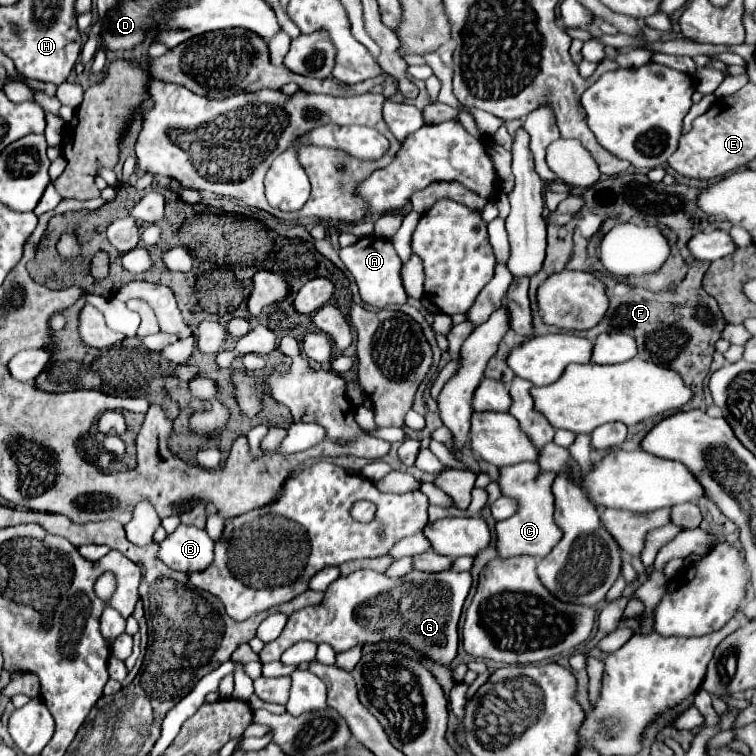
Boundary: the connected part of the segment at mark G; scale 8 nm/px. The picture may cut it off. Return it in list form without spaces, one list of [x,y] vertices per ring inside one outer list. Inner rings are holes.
[[[357,570],[349,576],[339,576],[327,588],[321,604],[307,606],[289,616],[281,636],[263,648],[259,658],[263,664],[275,662],[289,646],[301,640],[311,640],[315,644],[325,642],[335,652],[345,652],[357,644],[365,646],[379,642],[397,642],[413,648],[423,658],[429,658],[449,668],[457,658],[459,646],[457,626],[469,588],[471,588],[469,572],[449,572],[449,570],[437,574],[413,570],[399,580],[397,578],[391,580],[385,574],[369,570]],[[367,582],[369,582],[369,600],[365,600],[367,604],[363,606],[369,606],[369,612],[365,610],[361,612],[361,608],[357,608],[361,606],[357,594],[363,586],[367,586]]]

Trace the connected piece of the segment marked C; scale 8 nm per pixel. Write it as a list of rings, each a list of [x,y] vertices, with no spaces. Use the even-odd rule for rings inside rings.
[[[521,462],[513,466],[499,468],[499,486],[503,496],[511,496],[519,500],[519,512],[511,518],[497,522],[497,550],[501,558],[511,556],[533,556],[533,558],[545,558],[553,546],[561,540],[561,528],[557,528],[555,520],[551,518],[553,512],[553,484],[555,476],[553,472],[541,472],[539,464],[535,462]]]

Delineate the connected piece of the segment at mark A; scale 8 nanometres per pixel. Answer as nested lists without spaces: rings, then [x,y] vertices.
[[[375,236],[369,238],[361,238],[357,244],[347,246],[341,250],[341,260],[347,266],[347,270],[353,274],[361,298],[375,306],[375,308],[385,308],[389,304],[405,304],[405,288],[401,282],[401,260],[393,248],[393,244],[389,240],[381,240]]]

